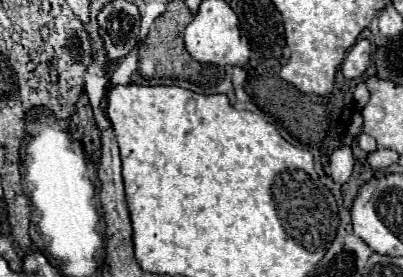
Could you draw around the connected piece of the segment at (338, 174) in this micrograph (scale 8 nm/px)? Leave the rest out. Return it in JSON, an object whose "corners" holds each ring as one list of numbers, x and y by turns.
{"corners":[[342,146,342,148,332,152,330,168,332,168,332,180,334,182,348,182,352,168,354,168,354,156,352,156,350,146]]}

